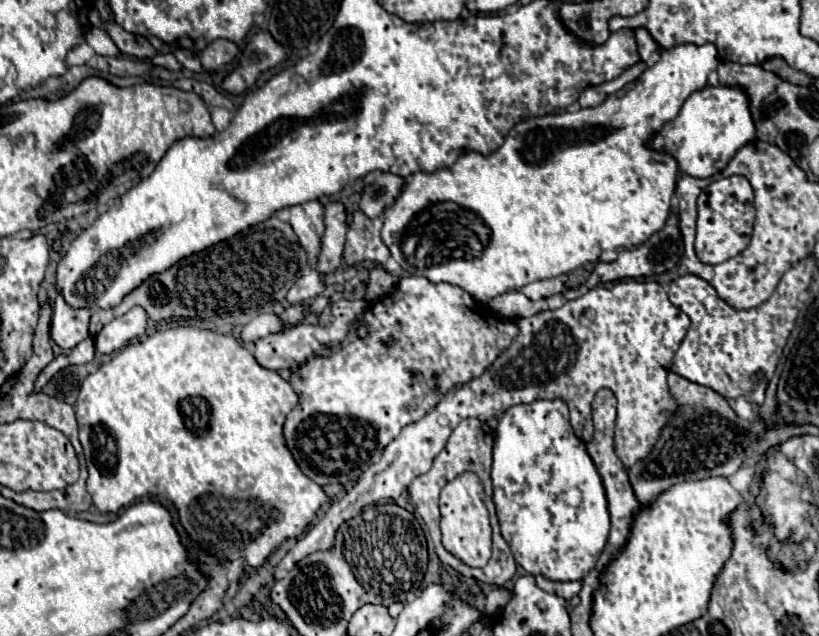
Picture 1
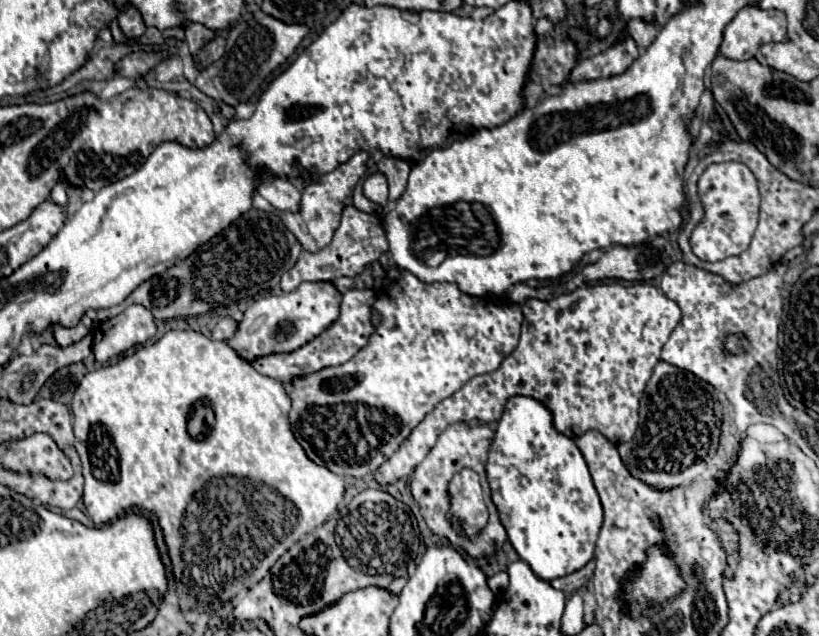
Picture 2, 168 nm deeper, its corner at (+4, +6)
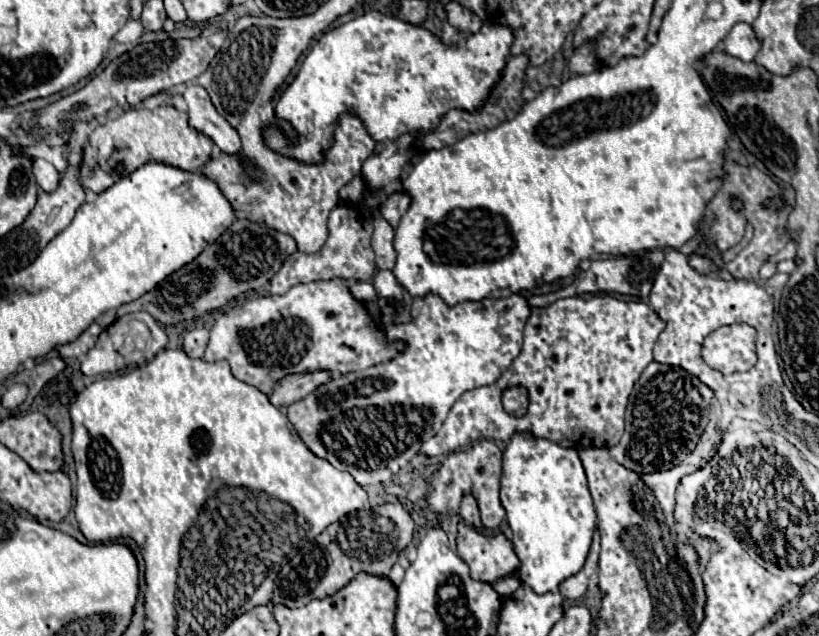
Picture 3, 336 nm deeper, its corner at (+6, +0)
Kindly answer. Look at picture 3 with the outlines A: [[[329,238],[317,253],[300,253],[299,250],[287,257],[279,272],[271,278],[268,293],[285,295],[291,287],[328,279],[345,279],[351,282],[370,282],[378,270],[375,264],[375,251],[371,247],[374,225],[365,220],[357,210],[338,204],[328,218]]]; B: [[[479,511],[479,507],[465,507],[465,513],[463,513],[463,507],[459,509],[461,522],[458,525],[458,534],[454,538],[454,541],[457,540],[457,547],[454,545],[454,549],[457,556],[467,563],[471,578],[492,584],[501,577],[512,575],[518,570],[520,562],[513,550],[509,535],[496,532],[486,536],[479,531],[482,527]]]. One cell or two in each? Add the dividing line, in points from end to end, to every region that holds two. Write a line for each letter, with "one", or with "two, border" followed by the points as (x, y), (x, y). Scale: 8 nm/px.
A: one
B: one

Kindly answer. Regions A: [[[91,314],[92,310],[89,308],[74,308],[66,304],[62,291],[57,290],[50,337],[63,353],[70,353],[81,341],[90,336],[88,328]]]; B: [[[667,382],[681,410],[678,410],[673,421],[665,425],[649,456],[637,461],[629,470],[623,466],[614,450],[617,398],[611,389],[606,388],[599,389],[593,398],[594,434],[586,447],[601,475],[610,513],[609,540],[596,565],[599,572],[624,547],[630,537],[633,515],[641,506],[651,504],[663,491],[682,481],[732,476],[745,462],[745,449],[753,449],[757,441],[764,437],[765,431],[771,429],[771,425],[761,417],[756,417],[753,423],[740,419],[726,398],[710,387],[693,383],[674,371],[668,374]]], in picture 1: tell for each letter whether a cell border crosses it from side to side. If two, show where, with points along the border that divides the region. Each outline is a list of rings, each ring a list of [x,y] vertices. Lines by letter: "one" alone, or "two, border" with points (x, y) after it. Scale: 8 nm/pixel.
A: one
B: two, border (628, 470), (627, 478), (632, 492), (641, 505)

